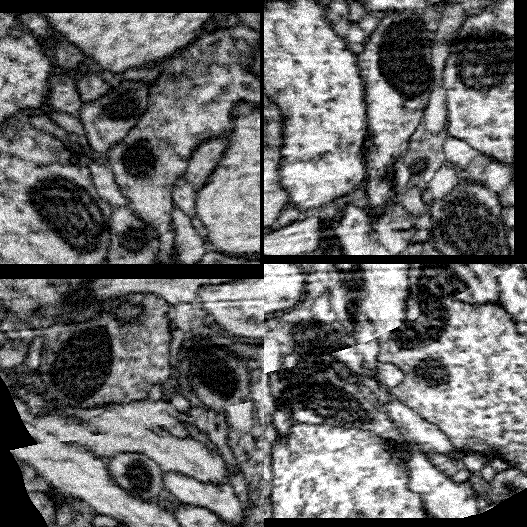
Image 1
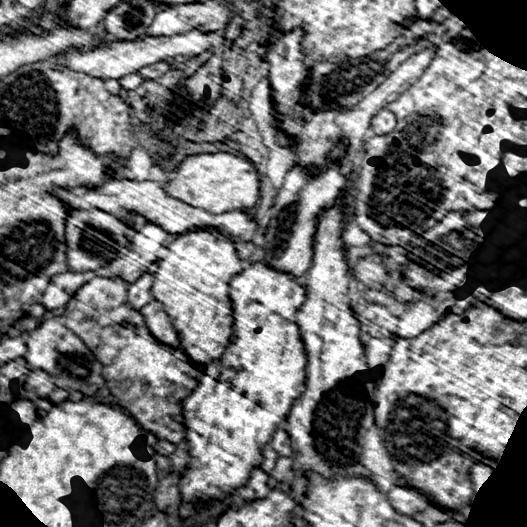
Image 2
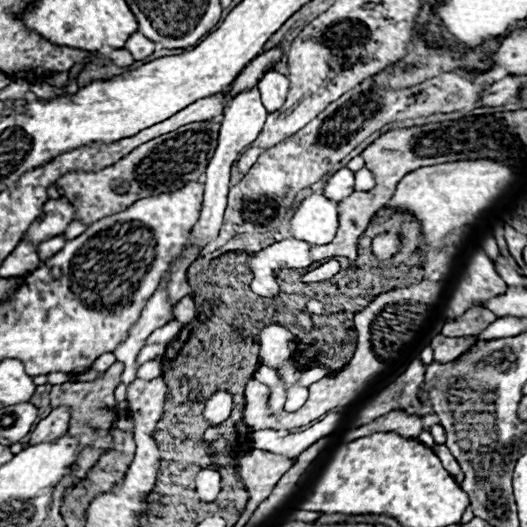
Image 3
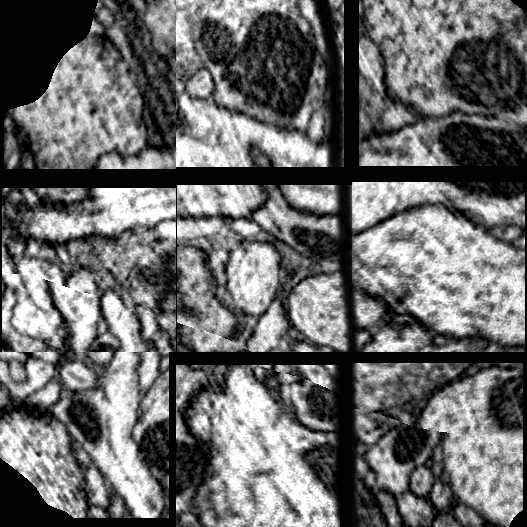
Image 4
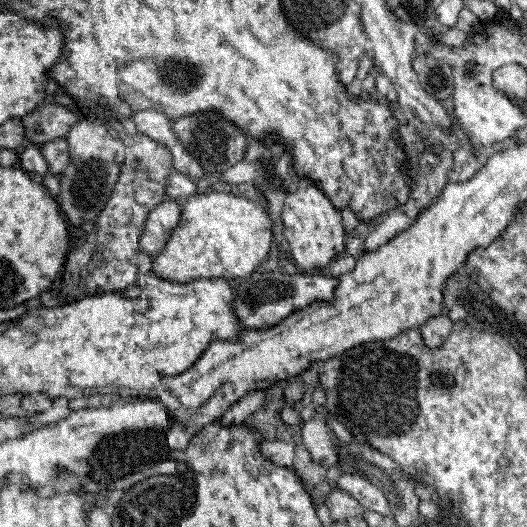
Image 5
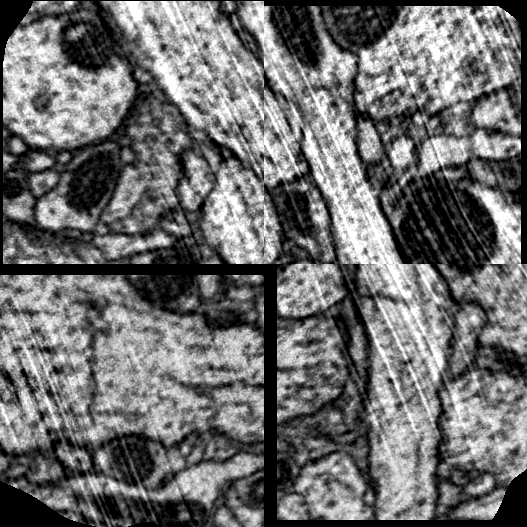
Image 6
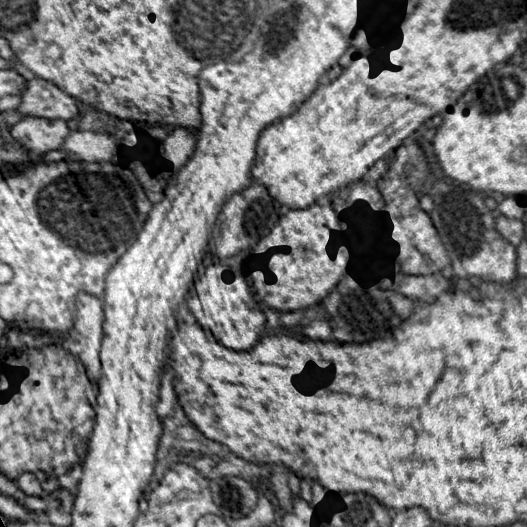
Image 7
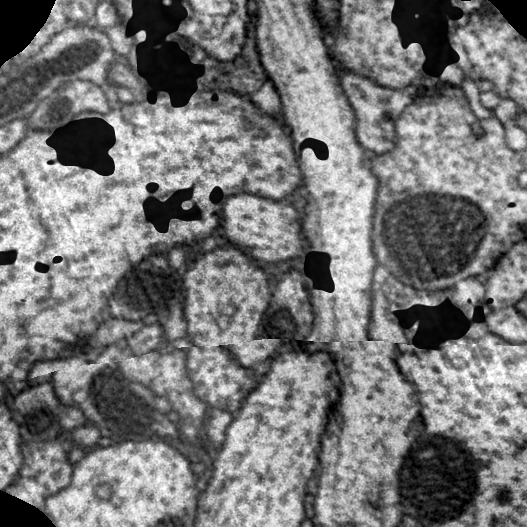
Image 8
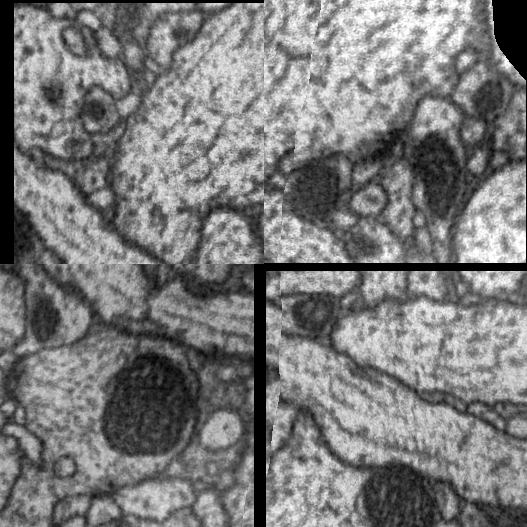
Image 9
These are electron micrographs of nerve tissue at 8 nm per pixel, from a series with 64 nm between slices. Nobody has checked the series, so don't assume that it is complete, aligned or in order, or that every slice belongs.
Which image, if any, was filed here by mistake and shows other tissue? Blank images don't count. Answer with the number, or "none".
3

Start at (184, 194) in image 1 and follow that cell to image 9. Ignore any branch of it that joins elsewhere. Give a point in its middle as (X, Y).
(370, 201)

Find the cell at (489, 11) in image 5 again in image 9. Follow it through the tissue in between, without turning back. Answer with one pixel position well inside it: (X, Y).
(59, 8)

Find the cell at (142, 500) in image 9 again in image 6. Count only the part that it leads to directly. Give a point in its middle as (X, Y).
(488, 144)

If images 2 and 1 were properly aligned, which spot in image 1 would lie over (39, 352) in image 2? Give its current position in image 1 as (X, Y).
(88, 118)

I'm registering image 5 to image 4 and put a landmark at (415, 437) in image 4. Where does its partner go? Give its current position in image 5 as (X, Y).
(87, 192)

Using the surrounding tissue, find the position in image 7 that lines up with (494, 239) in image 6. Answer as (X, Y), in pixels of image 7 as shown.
(38, 210)

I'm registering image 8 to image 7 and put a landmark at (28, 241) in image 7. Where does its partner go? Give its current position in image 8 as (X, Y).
(470, 176)

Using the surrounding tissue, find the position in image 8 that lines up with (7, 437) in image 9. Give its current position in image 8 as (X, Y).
(515, 113)

